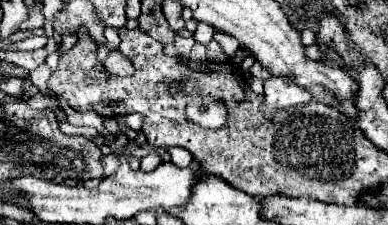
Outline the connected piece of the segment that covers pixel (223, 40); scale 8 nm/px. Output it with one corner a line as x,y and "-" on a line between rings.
217,31
217,33
215,33
215,41
219,41
219,43
223,45
227,57
231,57
231,55
237,51
237,47
239,47
239,41
233,39
233,37
229,37
229,35
223,33
223,31

